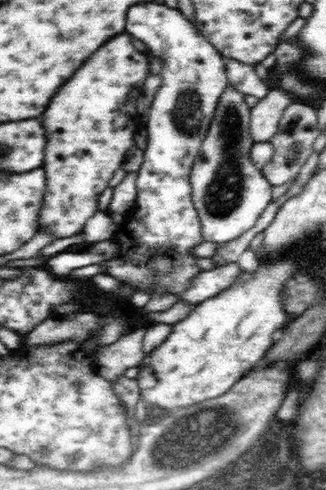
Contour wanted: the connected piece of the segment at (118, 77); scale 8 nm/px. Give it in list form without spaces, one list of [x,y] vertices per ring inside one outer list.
[[[126,31],[126,36],[120,36],[98,48],[98,52],[94,52],[86,64],[82,64],[82,68],[58,90],[58,96],[50,100],[40,118],[45,122],[45,132],[48,132],[46,162],[42,166],[48,187],[40,212],[40,231],[48,231],[55,238],[68,238],[84,231],[87,220],[98,209],[100,194],[108,188],[114,172],[125,162],[130,148],[136,145],[134,136],[142,123],[137,112],[137,98],[143,92],[149,60],[146,53],[141,53],[132,45],[132,39],[133,36]]]

